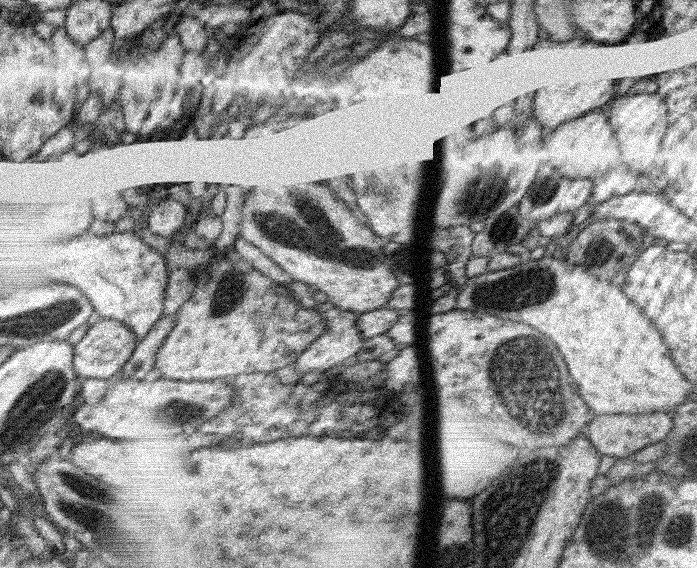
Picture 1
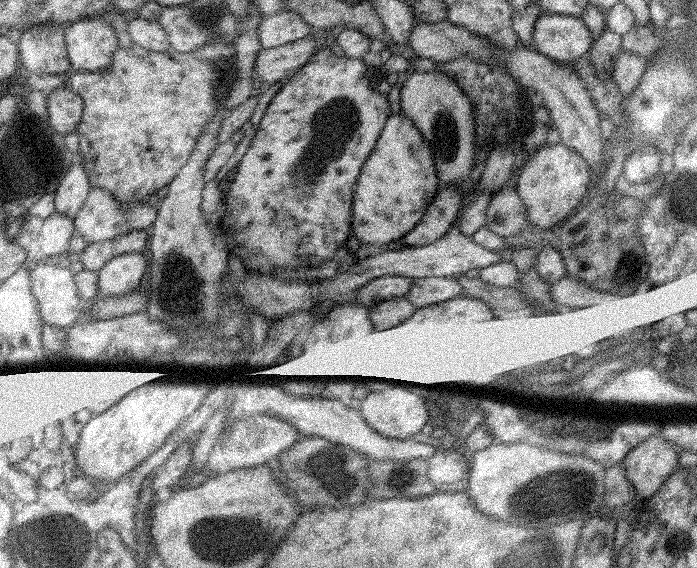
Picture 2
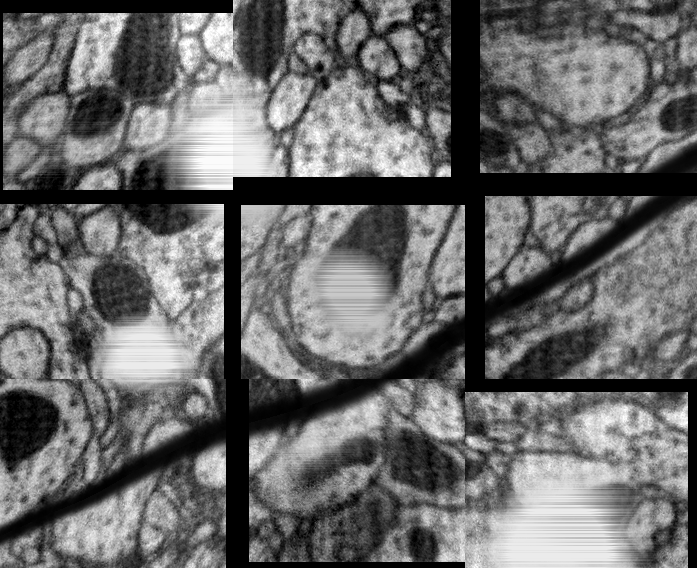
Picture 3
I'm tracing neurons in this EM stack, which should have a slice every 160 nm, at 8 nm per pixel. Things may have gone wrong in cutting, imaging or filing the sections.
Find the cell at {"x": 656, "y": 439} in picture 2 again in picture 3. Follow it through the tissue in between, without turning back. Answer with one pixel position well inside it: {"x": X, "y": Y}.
{"x": 652, "y": 517}

